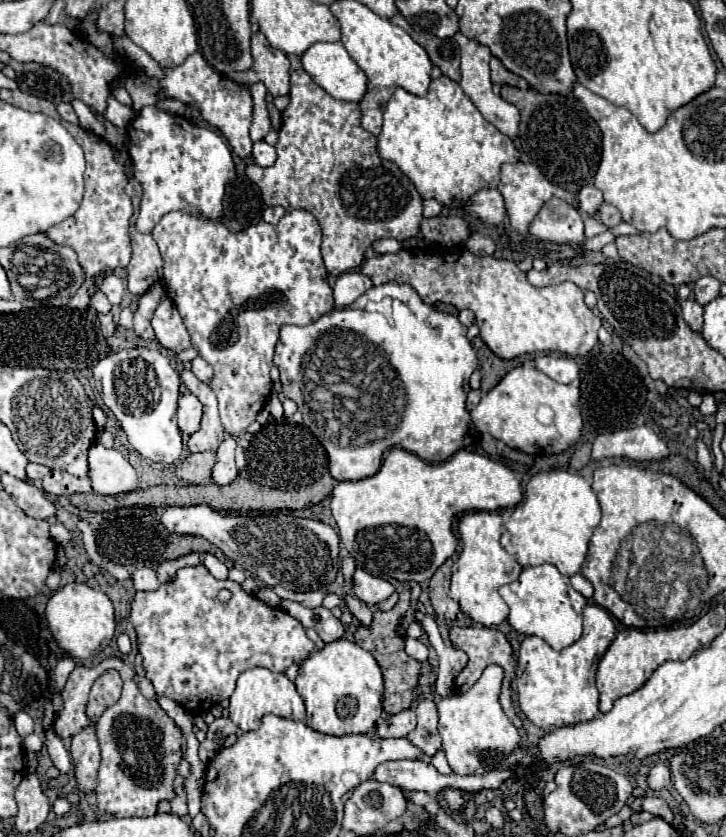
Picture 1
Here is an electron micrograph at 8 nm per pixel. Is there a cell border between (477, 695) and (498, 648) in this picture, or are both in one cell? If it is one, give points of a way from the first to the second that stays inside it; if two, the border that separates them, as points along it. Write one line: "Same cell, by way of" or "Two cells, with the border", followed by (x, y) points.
Two cells, with the border (455, 689), (466, 692), (467, 689), (470, 689), (478, 682), (488, 666), (498, 665), (504, 671), (500, 693), (502, 709)

